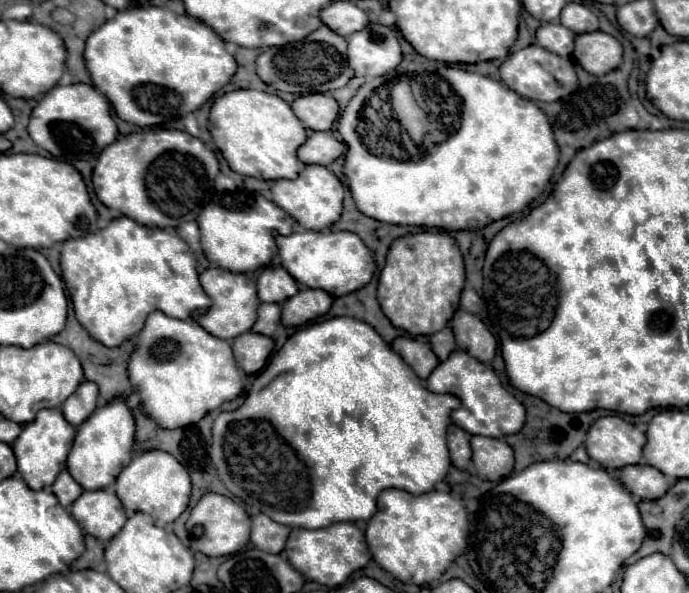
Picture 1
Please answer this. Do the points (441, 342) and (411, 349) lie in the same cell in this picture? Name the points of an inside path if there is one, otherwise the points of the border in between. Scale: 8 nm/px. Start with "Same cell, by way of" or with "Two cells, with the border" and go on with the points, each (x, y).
Two cells, with the border (426, 340), (428, 343), (430, 343), (433, 352), (439, 357), (440, 361)

